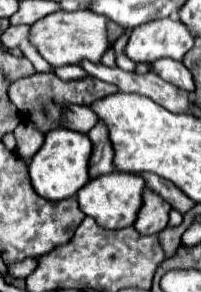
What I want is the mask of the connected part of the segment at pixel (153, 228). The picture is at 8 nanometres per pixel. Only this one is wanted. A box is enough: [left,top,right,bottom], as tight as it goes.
[134,189,170,235]

